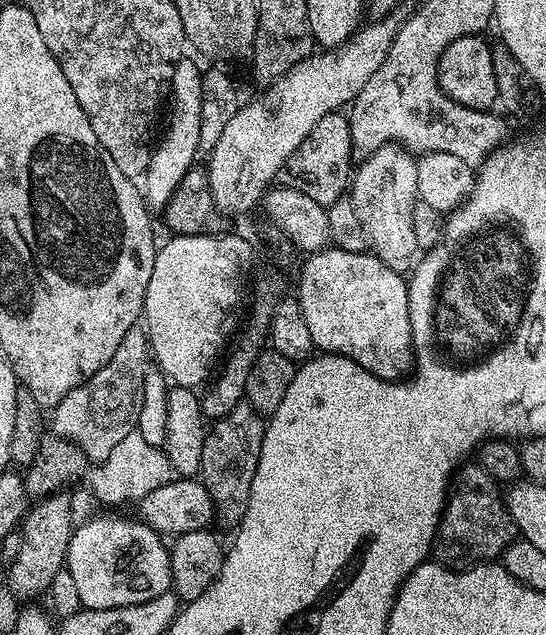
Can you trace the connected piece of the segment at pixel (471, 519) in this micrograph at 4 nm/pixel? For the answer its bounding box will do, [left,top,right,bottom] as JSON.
[431,464,518,568]

